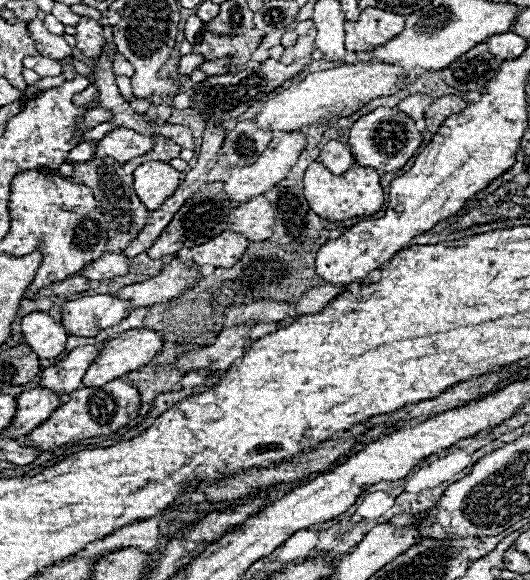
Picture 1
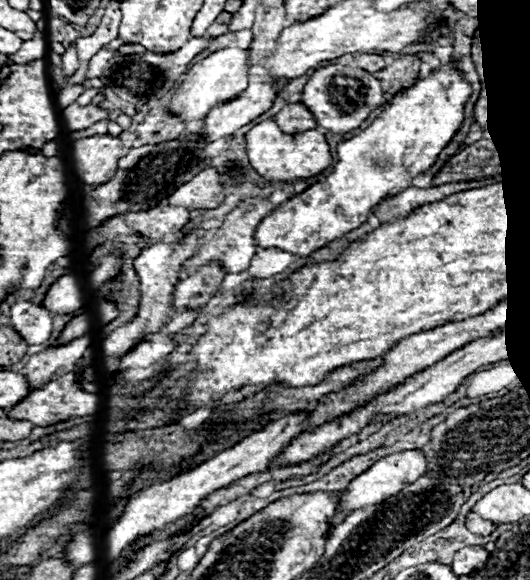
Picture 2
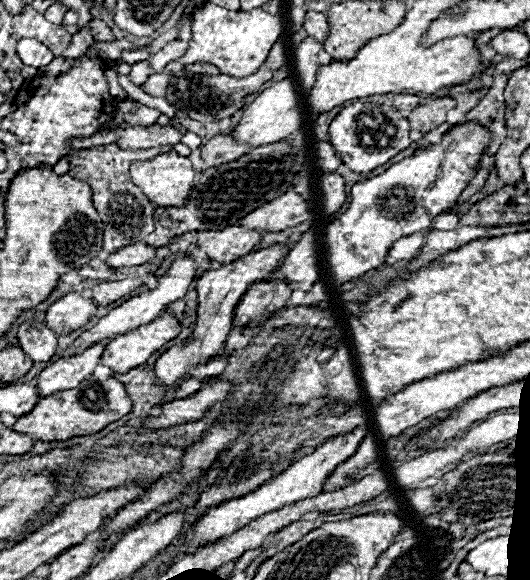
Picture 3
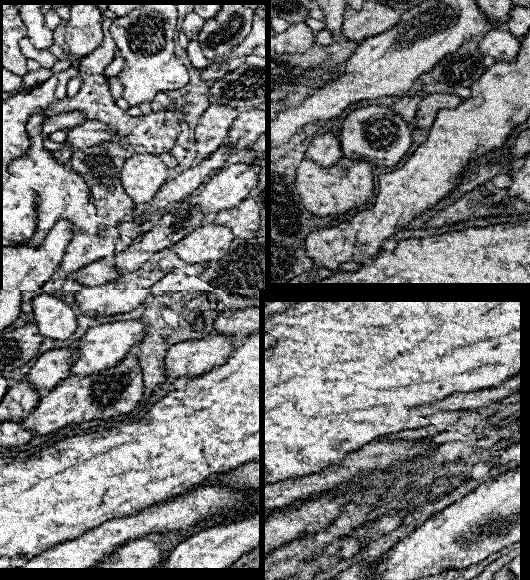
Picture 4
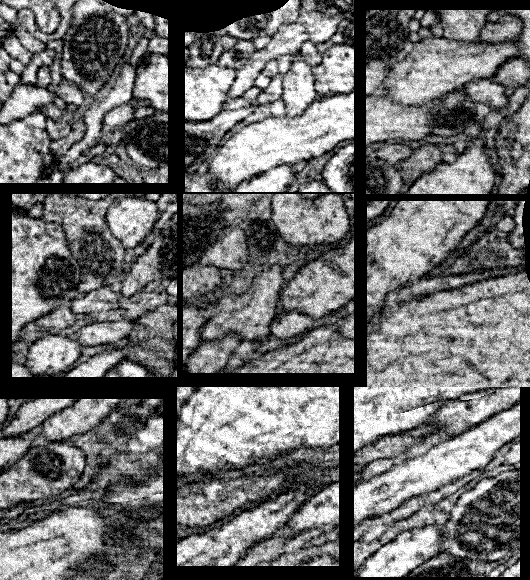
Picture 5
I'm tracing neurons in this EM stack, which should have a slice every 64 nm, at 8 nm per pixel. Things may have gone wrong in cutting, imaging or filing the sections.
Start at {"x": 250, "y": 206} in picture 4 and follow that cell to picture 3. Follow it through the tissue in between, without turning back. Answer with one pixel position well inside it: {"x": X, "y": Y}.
{"x": 284, "y": 213}

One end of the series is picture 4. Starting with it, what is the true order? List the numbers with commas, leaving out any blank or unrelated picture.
4, 1, 5, 2, 3

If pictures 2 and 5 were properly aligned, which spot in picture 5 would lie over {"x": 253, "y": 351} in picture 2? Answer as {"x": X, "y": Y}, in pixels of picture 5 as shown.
{"x": 246, "y": 414}

